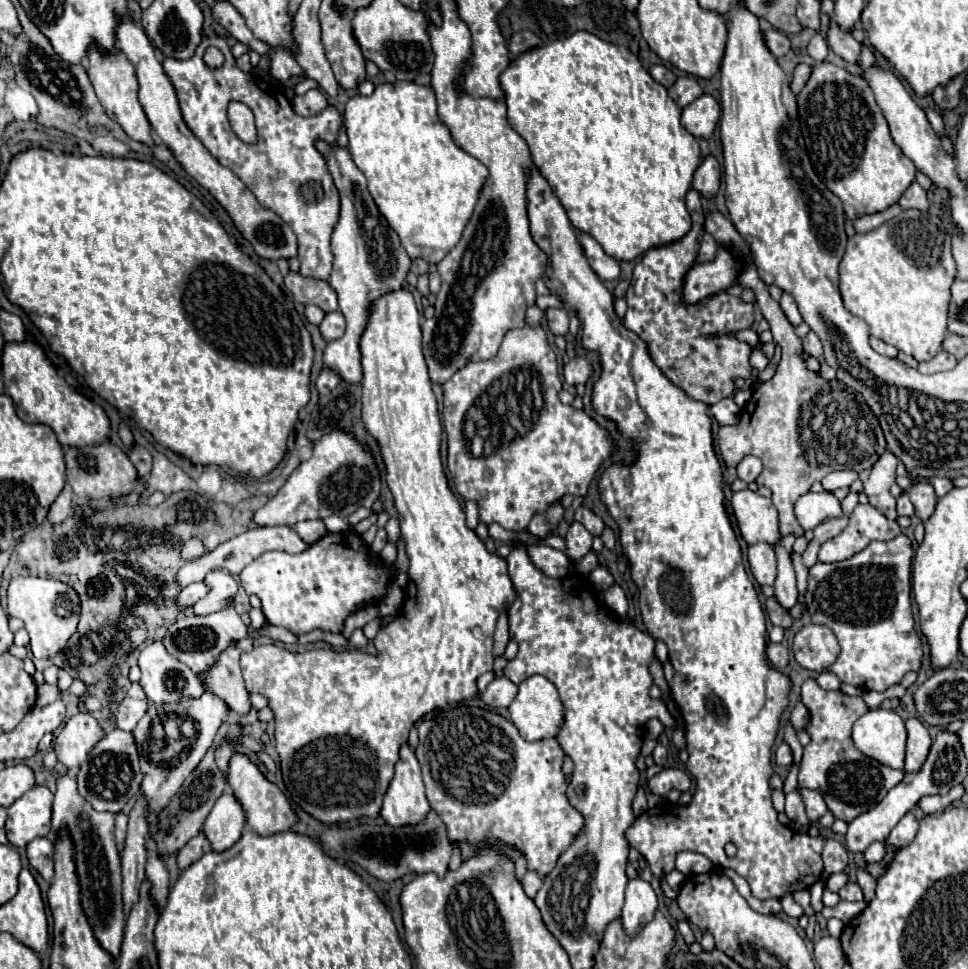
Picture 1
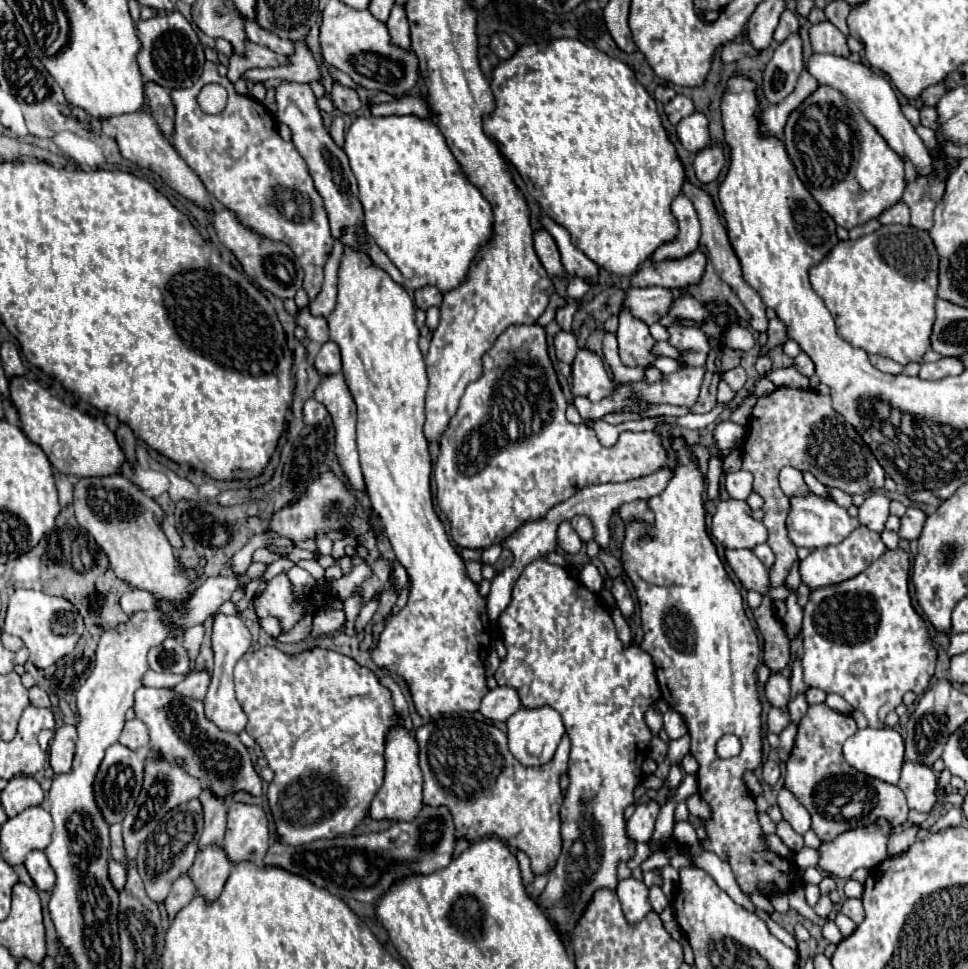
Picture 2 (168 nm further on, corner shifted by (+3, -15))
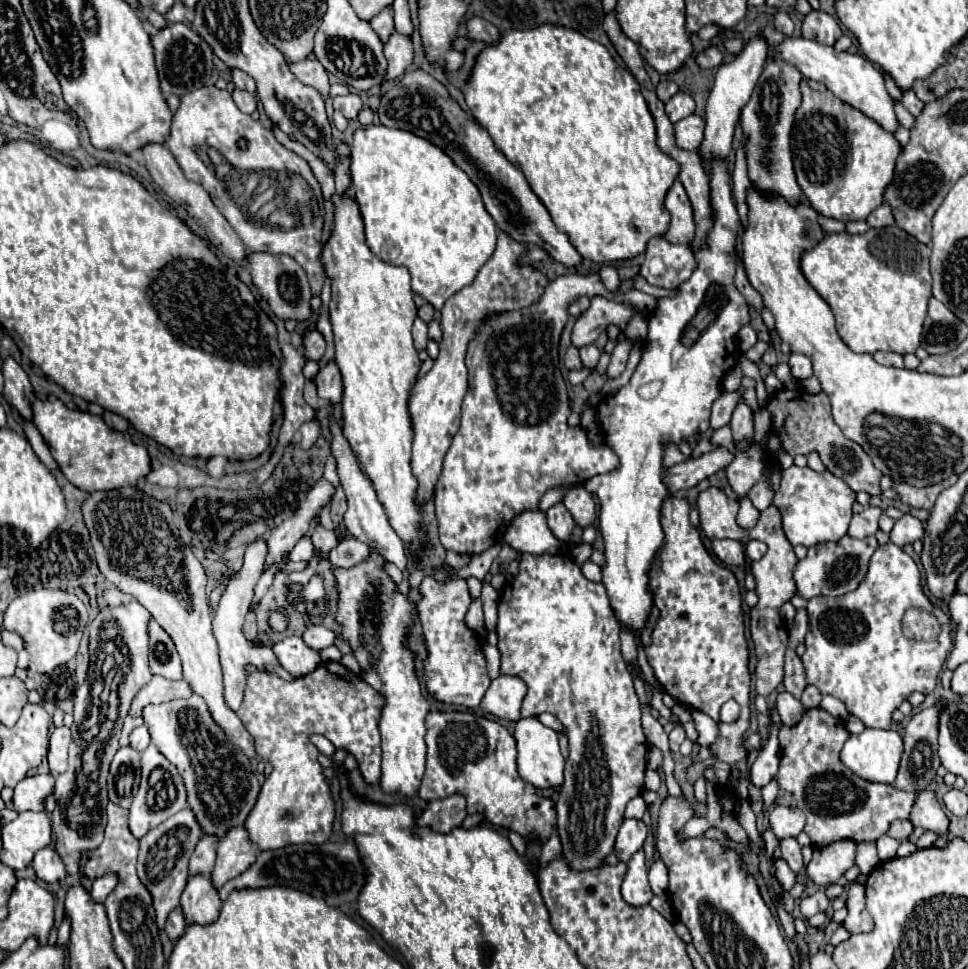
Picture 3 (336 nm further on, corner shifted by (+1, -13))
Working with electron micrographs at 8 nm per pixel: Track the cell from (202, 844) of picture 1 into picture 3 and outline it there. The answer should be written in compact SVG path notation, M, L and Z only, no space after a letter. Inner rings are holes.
M176 907L170 915L168 915L168 921L166 921L166 933L172 941L176 941L176 937L180 937L180 933L184 933L186 929L186 917L184 917L184 911L182 907Z

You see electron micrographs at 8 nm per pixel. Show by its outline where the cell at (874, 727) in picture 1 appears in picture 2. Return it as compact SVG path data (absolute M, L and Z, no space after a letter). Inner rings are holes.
M860 729L844 743L844 759L860 773L896 785L904 763L904 739L896 729Z

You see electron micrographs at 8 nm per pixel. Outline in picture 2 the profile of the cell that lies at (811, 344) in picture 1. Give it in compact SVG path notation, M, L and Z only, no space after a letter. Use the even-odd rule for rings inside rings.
M800 353L800 355L794 359L794 367L796 367L802 375L806 375L806 377L812 377L812 375L814 375L814 363L812 363L812 359L810 359L806 353Z

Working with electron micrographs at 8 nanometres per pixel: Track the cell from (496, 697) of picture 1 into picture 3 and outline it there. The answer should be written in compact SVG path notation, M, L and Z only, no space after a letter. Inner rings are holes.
M500 675L488 687L480 707L482 707L482 711L492 713L500 719L518 721L520 719L520 703L524 699L524 693L526 693L526 685L524 685L524 681L520 681L520 677Z

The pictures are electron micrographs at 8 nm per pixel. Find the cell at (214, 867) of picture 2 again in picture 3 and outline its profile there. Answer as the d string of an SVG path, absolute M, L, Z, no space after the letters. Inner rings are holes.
M192 875L180 897L186 923L212 923L220 913L220 895L212 885L210 875Z

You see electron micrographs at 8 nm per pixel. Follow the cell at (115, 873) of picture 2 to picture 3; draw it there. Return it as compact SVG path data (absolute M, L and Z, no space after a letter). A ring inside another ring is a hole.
M106 873L106 875L102 875L94 881L92 897L96 897L96 901L104 901L116 885L118 885L118 875L116 873Z

